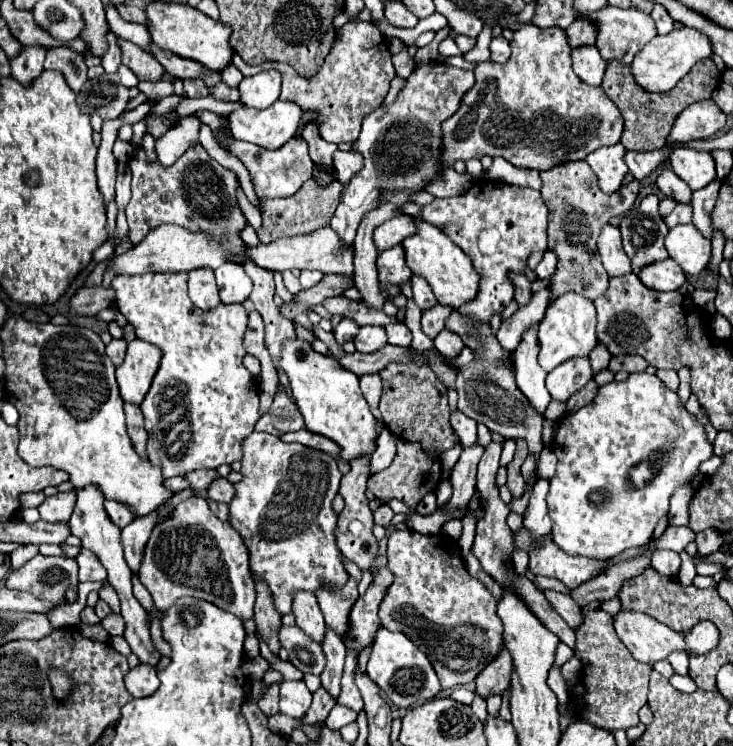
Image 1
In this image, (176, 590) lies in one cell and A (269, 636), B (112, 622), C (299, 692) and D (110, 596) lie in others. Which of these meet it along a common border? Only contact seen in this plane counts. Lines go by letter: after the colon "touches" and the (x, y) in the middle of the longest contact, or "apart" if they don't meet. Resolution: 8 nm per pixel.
A: touches (255, 595)
B: apart
C: apart
D: apart

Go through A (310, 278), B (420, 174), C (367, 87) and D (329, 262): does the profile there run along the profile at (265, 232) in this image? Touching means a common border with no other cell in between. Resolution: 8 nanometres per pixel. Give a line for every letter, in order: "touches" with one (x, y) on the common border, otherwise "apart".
A: apart
B: touches (337, 204)
C: apart
D: touches (294, 236)

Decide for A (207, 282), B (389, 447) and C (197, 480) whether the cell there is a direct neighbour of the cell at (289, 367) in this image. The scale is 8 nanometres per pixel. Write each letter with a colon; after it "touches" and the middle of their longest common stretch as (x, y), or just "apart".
A: apart
B: touches (376, 445)
C: apart

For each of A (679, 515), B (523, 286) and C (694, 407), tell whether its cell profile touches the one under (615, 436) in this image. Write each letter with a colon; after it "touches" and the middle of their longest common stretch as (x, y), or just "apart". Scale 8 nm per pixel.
A: touches (671, 495)
B: apart
C: touches (693, 416)

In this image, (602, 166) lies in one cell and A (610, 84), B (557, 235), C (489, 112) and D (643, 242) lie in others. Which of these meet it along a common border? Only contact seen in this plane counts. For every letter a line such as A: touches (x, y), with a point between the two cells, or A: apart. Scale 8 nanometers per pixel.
A: touches (623, 145)
B: touches (598, 180)
C: touches (601, 146)
D: apart

